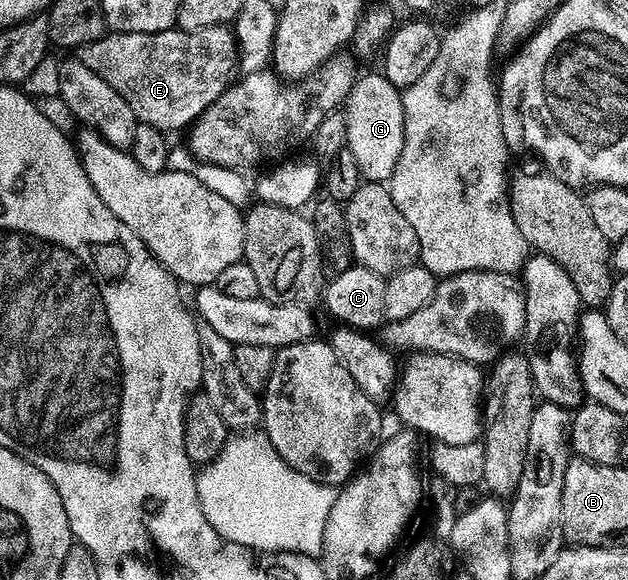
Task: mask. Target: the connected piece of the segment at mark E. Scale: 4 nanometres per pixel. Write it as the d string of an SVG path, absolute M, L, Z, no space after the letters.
M229 25L151 34L107 32L100 40L78 47L76 57L128 100L139 122L163 132L185 131L231 85L234 66L236 70L236 39Z

